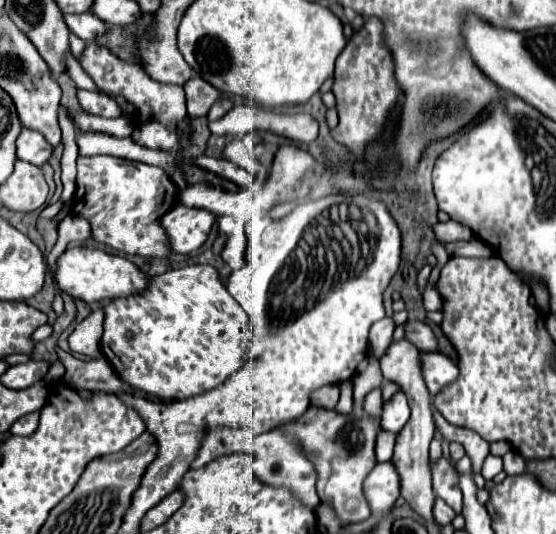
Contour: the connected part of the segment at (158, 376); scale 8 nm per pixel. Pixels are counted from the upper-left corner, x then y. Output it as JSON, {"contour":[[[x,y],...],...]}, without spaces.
{"contour":[[[193,264],[155,276],[151,278],[143,294],[111,300],[111,304],[103,306],[103,312],[103,356],[125,384],[157,398],[185,400],[203,394],[223,384],[249,360],[247,348],[251,328],[247,314],[243,312],[243,308],[239,308],[239,304],[233,300],[233,296],[221,282],[217,270],[209,264]]]}

